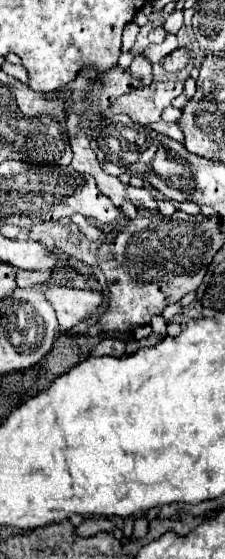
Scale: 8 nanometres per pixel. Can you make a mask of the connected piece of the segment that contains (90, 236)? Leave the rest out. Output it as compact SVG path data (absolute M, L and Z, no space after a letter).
M74 214L71 220L76 224L81 233L91 242L96 242L101 236L101 231L89 224L86 218L80 214Z

